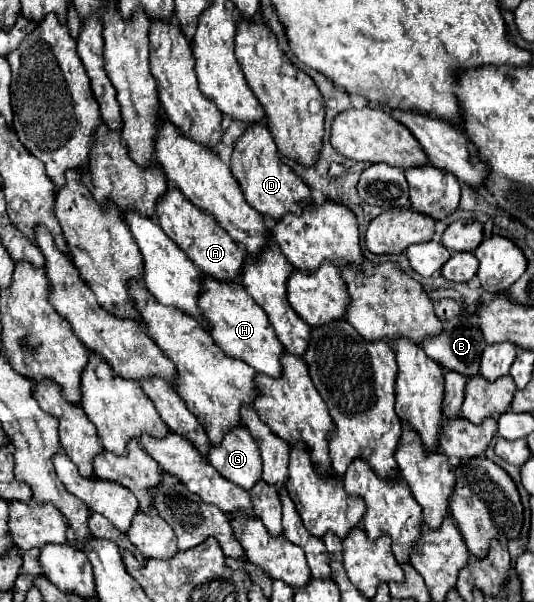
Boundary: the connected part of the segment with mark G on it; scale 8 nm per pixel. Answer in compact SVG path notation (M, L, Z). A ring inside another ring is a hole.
M238 426L238 430L226 434L226 438L218 446L210 442L208 462L226 480L244 490L250 490L262 476L260 450L246 426Z

